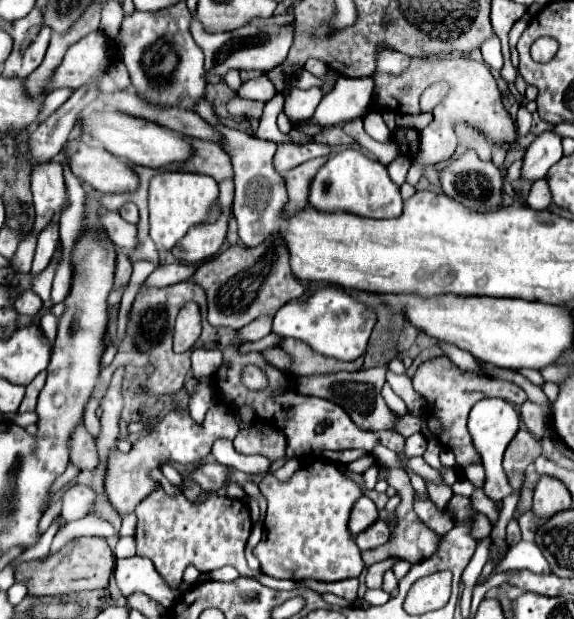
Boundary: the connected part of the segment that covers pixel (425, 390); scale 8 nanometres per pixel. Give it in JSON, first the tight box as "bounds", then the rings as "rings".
{"bounds":[413,355,527,471],"rings":[[[445,355],[427,359],[419,365],[419,369],[413,375],[413,389],[427,399],[429,413],[441,419],[443,429],[438,436],[438,440],[444,447],[453,449],[453,453],[457,457],[457,465],[455,465],[457,471],[463,471],[473,461],[481,461],[475,447],[473,447],[473,443],[471,443],[471,437],[465,437],[465,421],[467,421],[467,415],[469,415],[471,407],[479,399],[485,399],[485,397],[501,397],[509,403],[525,403],[527,401],[521,387],[517,387],[509,381],[483,377],[483,375],[477,375],[473,371],[461,371]]]}

